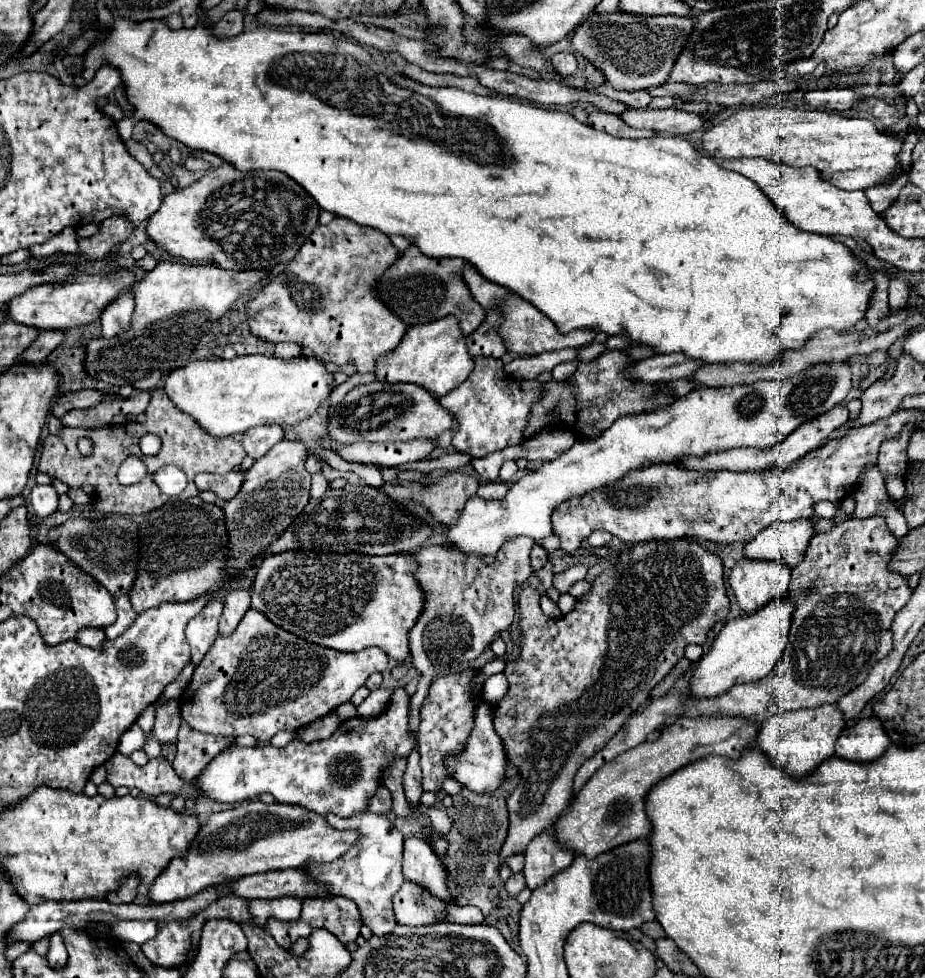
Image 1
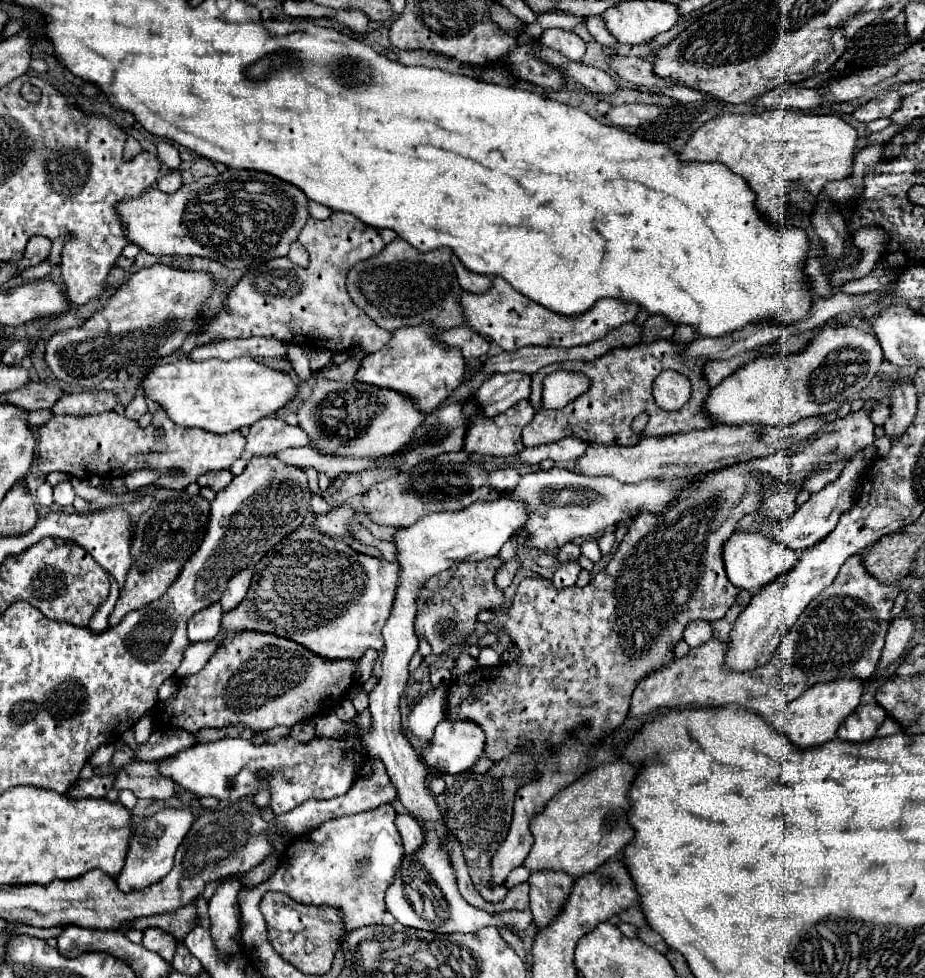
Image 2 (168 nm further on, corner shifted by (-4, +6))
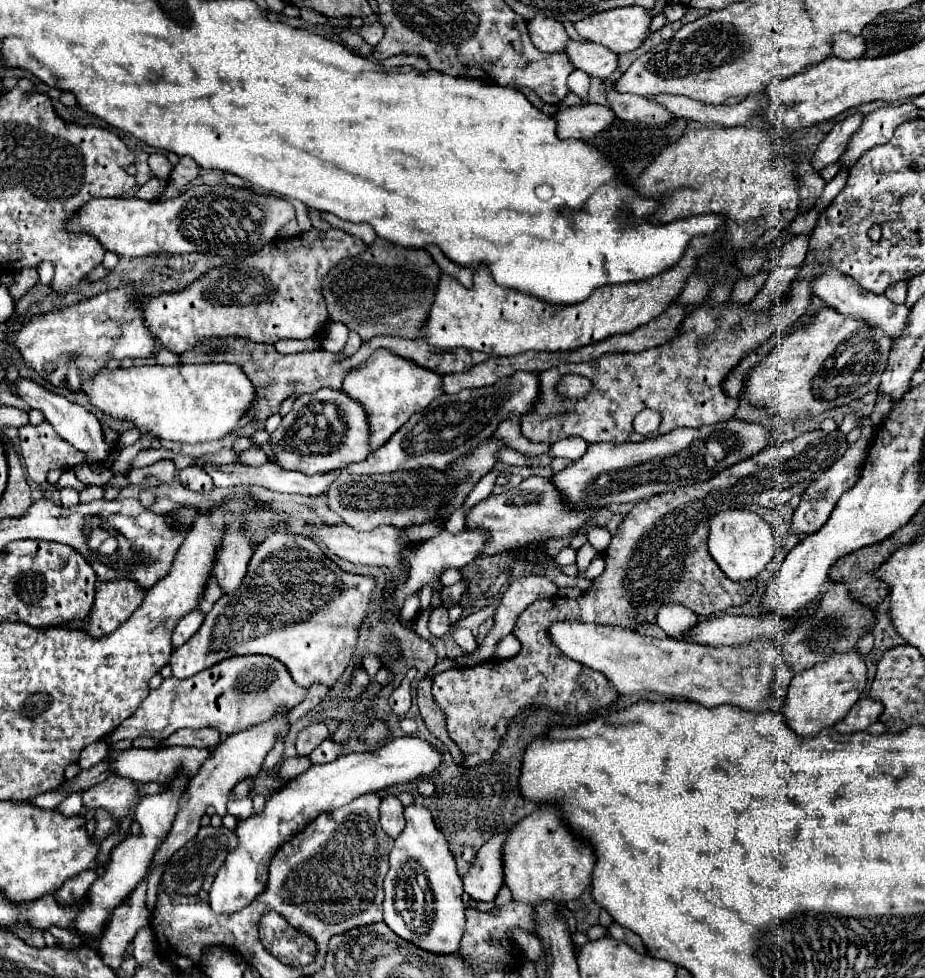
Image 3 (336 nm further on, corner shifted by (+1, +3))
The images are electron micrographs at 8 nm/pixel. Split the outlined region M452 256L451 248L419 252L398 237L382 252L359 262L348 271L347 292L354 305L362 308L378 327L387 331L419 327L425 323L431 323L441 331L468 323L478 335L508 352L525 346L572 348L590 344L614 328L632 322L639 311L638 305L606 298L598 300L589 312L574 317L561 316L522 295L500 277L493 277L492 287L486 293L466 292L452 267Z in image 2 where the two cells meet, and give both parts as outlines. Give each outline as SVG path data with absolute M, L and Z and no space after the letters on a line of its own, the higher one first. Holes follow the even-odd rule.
M396 238L368 260L354 265L347 273L347 292L354 305L362 308L378 327L394 332L403 327L431 323L436 330L450 330L467 323L460 302L463 288L452 267L453 250L442 247L419 252L403 238Z
M493 277L492 287L486 293L463 291L460 302L469 328L508 352L525 346L572 348L590 344L614 328L632 322L639 311L638 305L606 298L579 316L561 316L522 295L500 277Z

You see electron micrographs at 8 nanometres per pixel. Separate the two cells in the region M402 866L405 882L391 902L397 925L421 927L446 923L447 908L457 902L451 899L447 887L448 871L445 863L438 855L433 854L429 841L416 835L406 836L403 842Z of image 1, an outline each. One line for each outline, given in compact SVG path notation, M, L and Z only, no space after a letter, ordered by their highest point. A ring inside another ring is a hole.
M409 835L403 842L403 876L405 880L426 887L431 894L437 895L442 901L450 901L447 887L448 871L443 859L433 854L427 839Z
M411 880L403 882L391 902L397 925L408 927L446 923L446 910L452 904L457 904L455 899L442 901L426 890L426 887Z

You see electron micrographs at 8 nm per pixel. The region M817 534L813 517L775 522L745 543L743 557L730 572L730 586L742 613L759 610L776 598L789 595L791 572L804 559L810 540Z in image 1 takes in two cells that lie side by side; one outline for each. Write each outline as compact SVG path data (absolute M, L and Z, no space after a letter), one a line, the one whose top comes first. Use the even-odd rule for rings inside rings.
M813 517L775 522L745 543L743 557L775 560L794 569L804 559L808 544L816 534Z
M738 560L729 582L742 613L752 613L770 600L789 595L791 572L789 566L775 560Z

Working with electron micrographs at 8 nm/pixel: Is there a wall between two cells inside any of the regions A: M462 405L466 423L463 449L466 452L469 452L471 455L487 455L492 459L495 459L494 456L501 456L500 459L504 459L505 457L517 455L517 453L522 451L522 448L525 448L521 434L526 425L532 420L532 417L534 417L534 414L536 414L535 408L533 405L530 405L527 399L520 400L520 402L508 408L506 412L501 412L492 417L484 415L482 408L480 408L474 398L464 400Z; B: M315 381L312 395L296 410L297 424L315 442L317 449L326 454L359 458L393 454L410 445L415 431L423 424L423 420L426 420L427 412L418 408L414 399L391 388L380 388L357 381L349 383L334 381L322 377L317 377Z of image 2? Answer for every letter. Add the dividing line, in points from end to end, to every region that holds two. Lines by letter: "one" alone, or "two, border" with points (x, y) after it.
A: one
B: one

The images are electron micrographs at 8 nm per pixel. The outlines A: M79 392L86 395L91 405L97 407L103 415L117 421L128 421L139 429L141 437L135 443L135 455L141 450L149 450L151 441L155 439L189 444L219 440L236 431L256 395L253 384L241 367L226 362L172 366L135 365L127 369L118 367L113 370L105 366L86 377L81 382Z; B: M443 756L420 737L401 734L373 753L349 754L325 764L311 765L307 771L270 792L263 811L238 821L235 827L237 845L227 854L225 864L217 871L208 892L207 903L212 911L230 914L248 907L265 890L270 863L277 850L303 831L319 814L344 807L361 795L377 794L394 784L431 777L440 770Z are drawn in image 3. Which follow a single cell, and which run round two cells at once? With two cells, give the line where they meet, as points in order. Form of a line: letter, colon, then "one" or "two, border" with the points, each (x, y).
A: one
B: one

